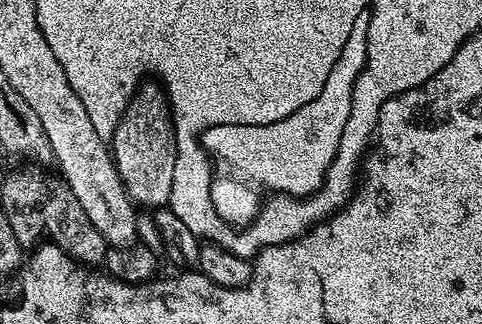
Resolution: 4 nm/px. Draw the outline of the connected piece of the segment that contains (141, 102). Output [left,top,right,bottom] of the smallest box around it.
[110,80,176,208]

